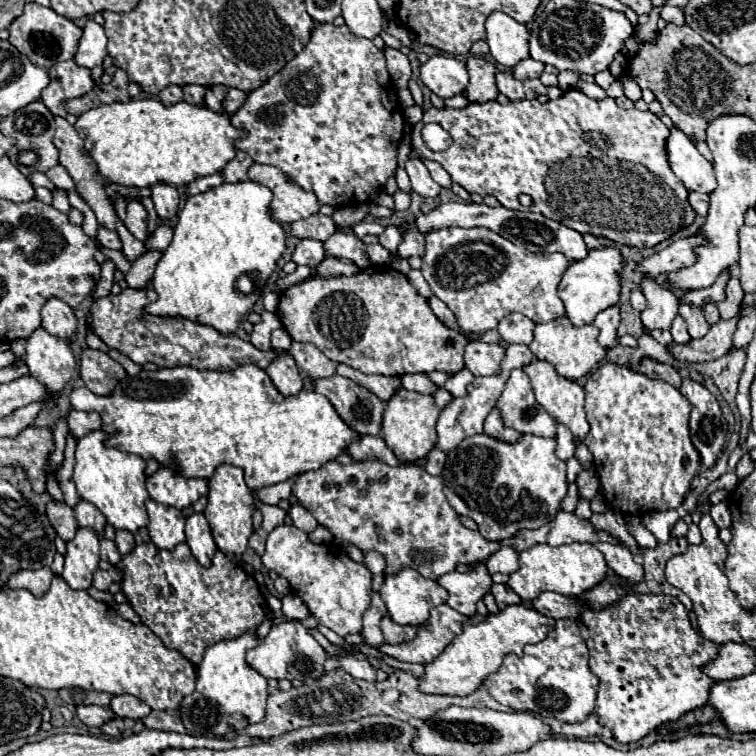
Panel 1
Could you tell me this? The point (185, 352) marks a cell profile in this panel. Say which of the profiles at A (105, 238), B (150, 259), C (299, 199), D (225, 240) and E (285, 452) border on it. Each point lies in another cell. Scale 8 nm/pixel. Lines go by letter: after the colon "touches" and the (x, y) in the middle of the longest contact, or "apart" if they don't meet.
A: apart
B: touches (137, 288)
C: apart
D: touches (181, 316)
E: touches (213, 369)

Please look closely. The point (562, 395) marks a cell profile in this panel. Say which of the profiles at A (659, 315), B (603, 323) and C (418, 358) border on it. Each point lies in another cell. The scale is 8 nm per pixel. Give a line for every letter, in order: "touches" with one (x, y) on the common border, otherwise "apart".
A: apart
B: apart
C: apart

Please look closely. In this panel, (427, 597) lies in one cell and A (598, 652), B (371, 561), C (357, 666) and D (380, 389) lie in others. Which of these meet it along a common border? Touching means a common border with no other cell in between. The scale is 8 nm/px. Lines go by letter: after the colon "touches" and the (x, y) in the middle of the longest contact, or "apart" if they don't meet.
A: apart
B: touches (382, 583)
C: apart
D: apart

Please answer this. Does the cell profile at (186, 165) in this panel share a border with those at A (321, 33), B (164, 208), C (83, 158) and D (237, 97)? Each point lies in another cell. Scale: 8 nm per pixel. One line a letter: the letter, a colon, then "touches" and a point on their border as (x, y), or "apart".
A: touches (237, 127)
B: touches (162, 181)
C: touches (88, 153)
D: touches (227, 110)

